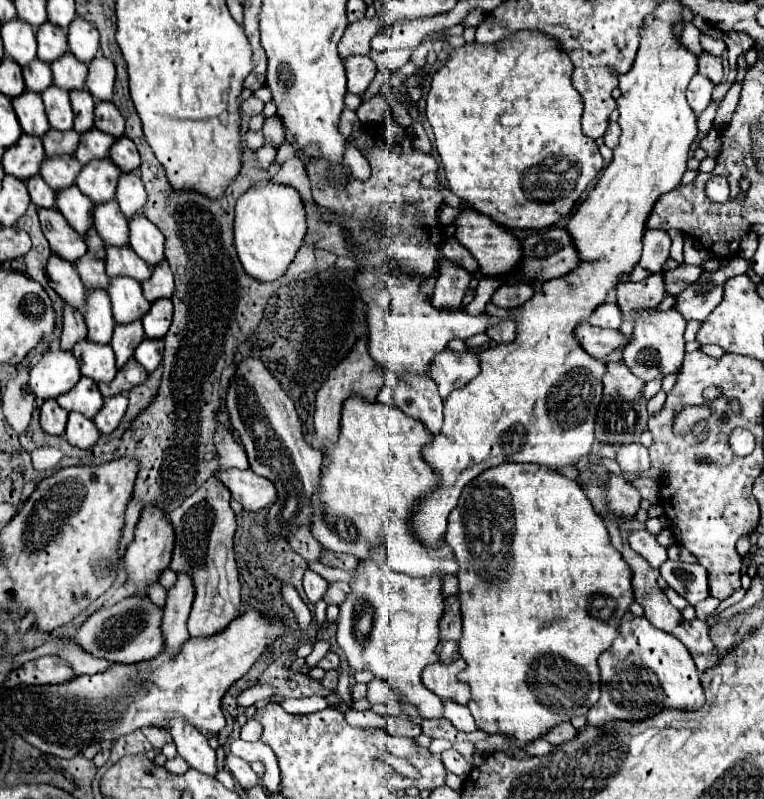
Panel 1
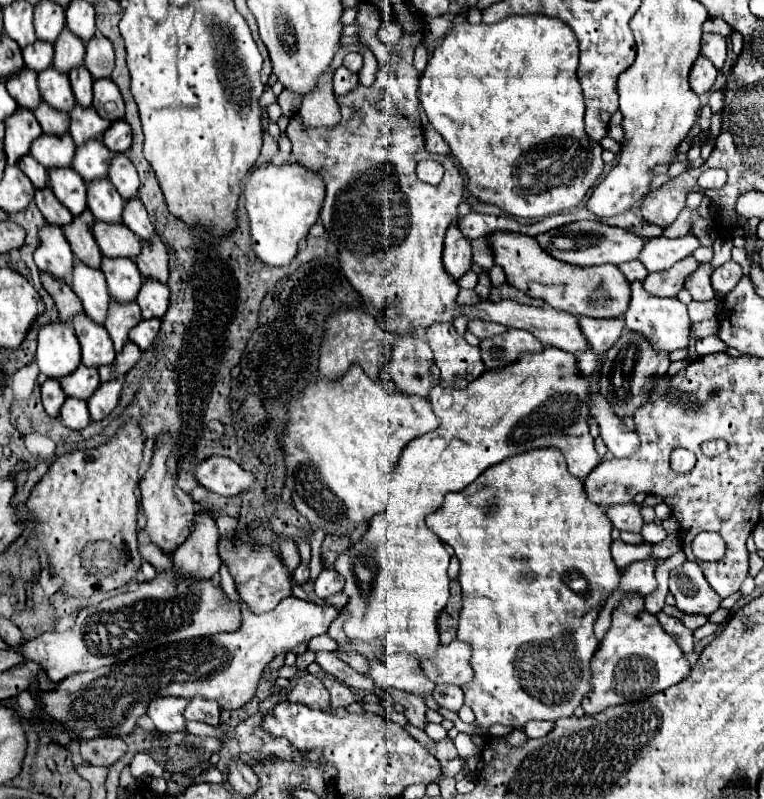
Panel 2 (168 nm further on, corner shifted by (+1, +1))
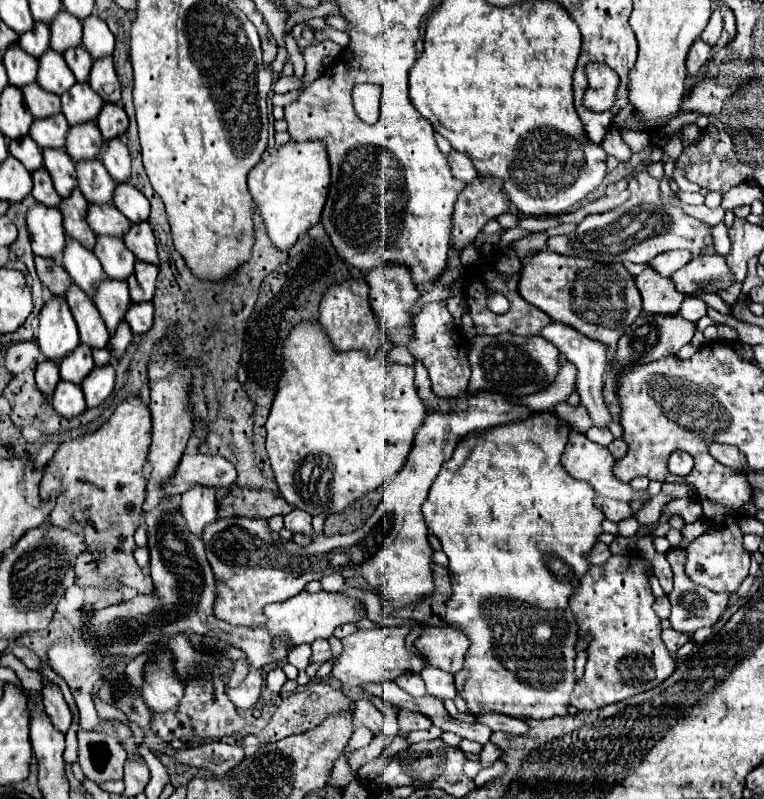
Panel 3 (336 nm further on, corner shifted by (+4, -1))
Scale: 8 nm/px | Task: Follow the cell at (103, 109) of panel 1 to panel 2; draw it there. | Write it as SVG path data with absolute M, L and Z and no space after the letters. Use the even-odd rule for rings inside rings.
M108 77L94 81L94 107L102 117L106 117L104 105L124 105L118 85Z

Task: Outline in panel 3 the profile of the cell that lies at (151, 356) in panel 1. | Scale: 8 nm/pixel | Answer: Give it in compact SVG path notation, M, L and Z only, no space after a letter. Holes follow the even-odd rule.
M131 303L125 321L135 335L143 335L153 327L153 303Z

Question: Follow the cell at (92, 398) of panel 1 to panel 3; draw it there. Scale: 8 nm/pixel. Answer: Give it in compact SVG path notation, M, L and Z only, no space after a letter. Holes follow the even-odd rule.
M79 345L77 351L69 353L61 363L59 363L59 371L61 371L61 379L73 385L81 385L83 379L93 371L95 363L91 357L91 349L87 345Z

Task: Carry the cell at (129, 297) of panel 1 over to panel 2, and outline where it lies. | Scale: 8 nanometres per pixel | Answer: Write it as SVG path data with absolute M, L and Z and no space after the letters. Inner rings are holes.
M102 257L100 269L106 275L108 291L110 291L112 299L122 301L122 303L136 299L136 293L142 287L142 275L132 259L128 259L128 257L116 257L116 259Z

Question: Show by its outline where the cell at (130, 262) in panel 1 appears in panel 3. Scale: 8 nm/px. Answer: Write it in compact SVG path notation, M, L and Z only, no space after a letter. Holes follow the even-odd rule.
M91 205L87 211L87 223L95 235L109 235L123 239L129 231L127 217L109 205Z

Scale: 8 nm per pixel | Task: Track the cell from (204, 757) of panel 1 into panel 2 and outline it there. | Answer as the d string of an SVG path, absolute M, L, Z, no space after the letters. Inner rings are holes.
M158 697L148 707L146 715L154 721L154 727L160 733L182 731L186 725L184 715L182 715L186 705L188 705L188 699L184 699L184 697Z

